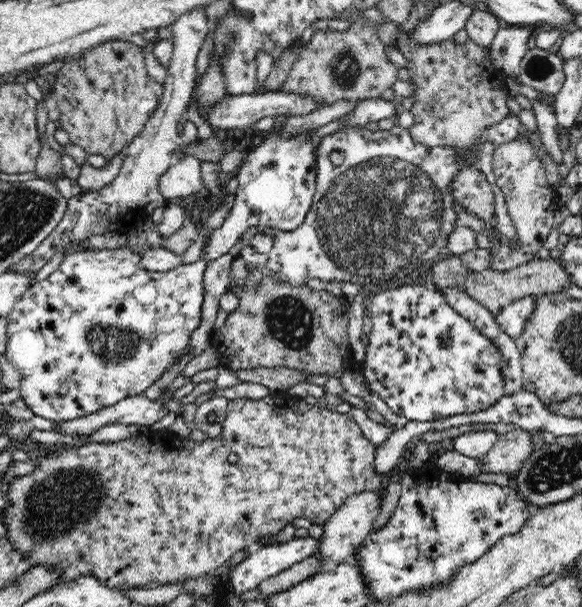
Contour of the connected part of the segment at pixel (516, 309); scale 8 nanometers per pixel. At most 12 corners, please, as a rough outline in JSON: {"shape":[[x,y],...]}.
{"shape":[[533,295],[512,301],[500,316],[500,328],[514,340],[536,310]]}

